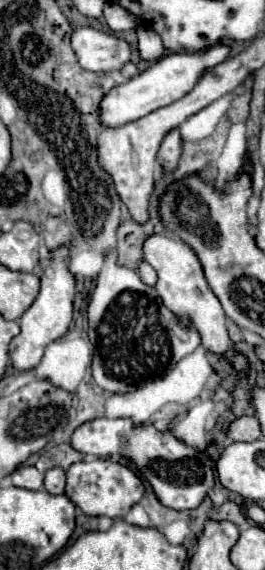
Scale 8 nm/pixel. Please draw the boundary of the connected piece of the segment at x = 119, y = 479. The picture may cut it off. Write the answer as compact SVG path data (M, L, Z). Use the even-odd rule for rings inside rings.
M97 458L93 462L77 462L67 470L67 490L69 500L83 510L87 516L109 516L109 518L125 518L131 506L139 504L145 494L143 480L127 466Z

